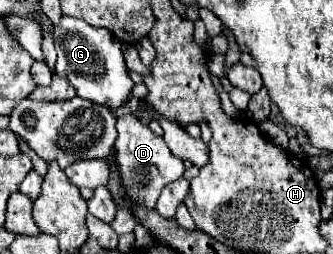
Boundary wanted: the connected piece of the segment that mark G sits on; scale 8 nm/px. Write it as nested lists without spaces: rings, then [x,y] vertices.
[[[62,16],[58,24],[52,24],[52,32],[56,34],[56,50],[58,50],[56,72],[70,80],[78,96],[108,108],[116,108],[126,102],[124,98],[122,100],[112,98],[110,92],[110,86],[132,86],[118,38],[114,38],[108,30],[94,28],[88,22],[72,16]]]

